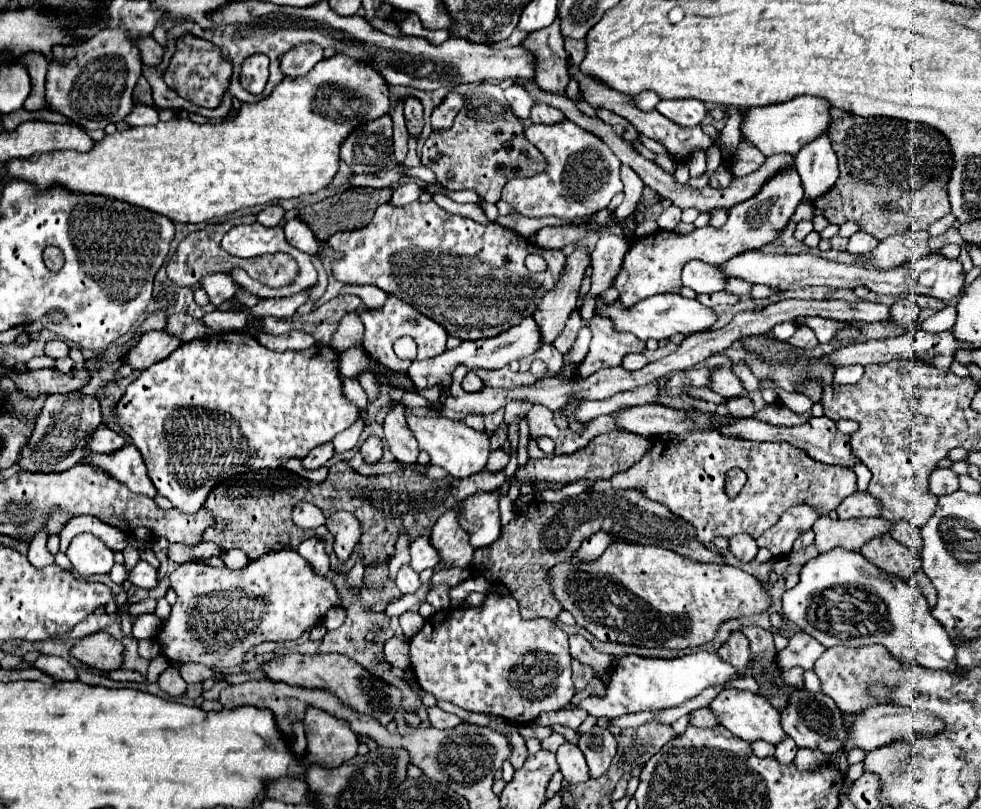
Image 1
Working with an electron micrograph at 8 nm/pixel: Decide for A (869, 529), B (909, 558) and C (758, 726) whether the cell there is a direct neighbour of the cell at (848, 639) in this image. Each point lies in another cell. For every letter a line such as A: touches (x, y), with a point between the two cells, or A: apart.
A: touches (842, 548)
B: touches (897, 577)
C: apart

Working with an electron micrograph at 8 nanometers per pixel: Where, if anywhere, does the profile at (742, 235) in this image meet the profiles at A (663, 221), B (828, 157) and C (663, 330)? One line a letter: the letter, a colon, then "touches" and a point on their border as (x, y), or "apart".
A: touches (667, 229)
B: touches (800, 183)
C: touches (646, 298)

